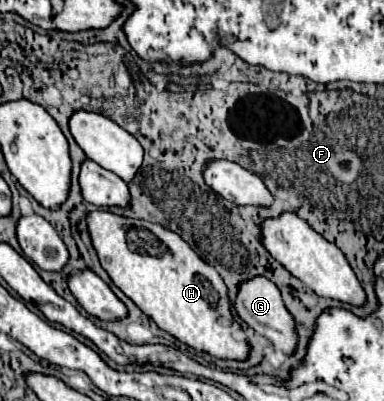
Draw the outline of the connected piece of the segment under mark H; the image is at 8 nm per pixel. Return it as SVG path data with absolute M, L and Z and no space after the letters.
M107 209L87 213L87 233L111 281L151 317L159 329L219 359L247 357L247 343L231 337L231 333L239 329L239 323L231 317L231 303L223 279L177 233L151 221L115 215Z

